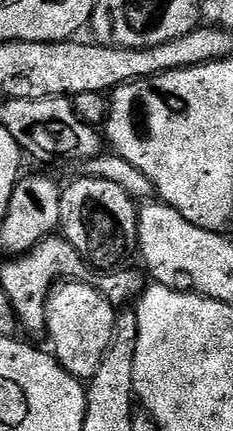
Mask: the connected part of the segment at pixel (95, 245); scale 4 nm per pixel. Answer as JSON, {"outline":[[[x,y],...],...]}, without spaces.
{"outline":[[[80,175],[80,180],[75,180],[71,185],[63,188],[63,197],[61,198],[61,218],[59,219],[59,228],[64,240],[68,240],[77,250],[77,254],[92,269],[103,268],[99,270],[115,270],[123,264],[132,255],[136,255],[139,246],[139,214],[137,211],[137,201],[117,182],[109,182],[105,178],[93,178],[92,176]]]}

